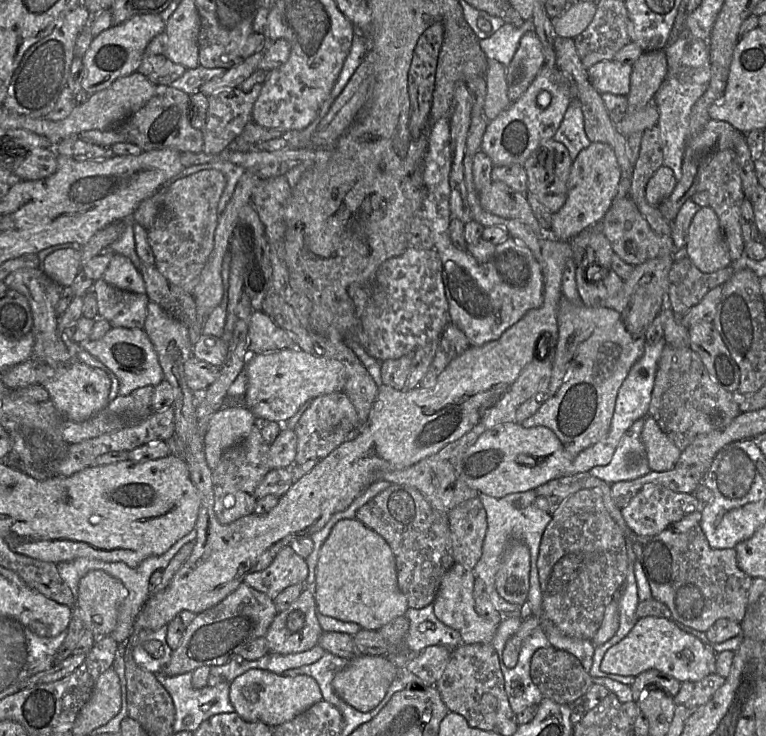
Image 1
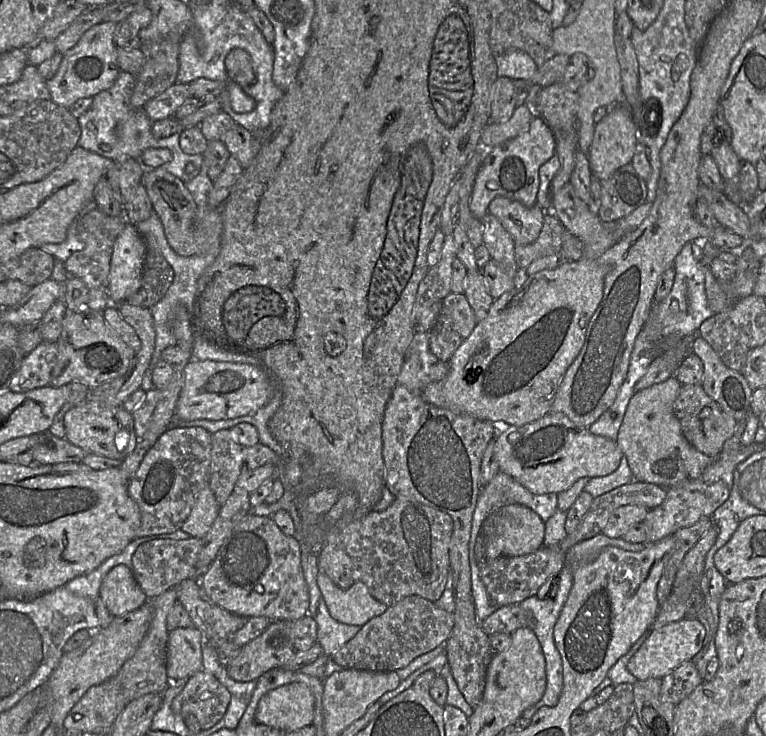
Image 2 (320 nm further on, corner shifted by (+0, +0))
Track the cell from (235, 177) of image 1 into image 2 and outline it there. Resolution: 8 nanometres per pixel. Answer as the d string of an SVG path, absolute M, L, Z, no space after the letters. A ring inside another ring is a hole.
M120 71L112 87L93 97L93 104L90 109L77 119L81 129L77 145L113 161L122 161L127 158L139 159L141 154L149 148L167 148L172 152L172 160L160 167L179 178L183 183L189 182L199 174L204 161L203 156L184 153L180 147L179 133L167 138L154 138L151 131L153 121L147 116L143 108L135 109L130 104L135 80L135 75ZM188 163L193 163L196 167L194 172L189 174L185 171Z

